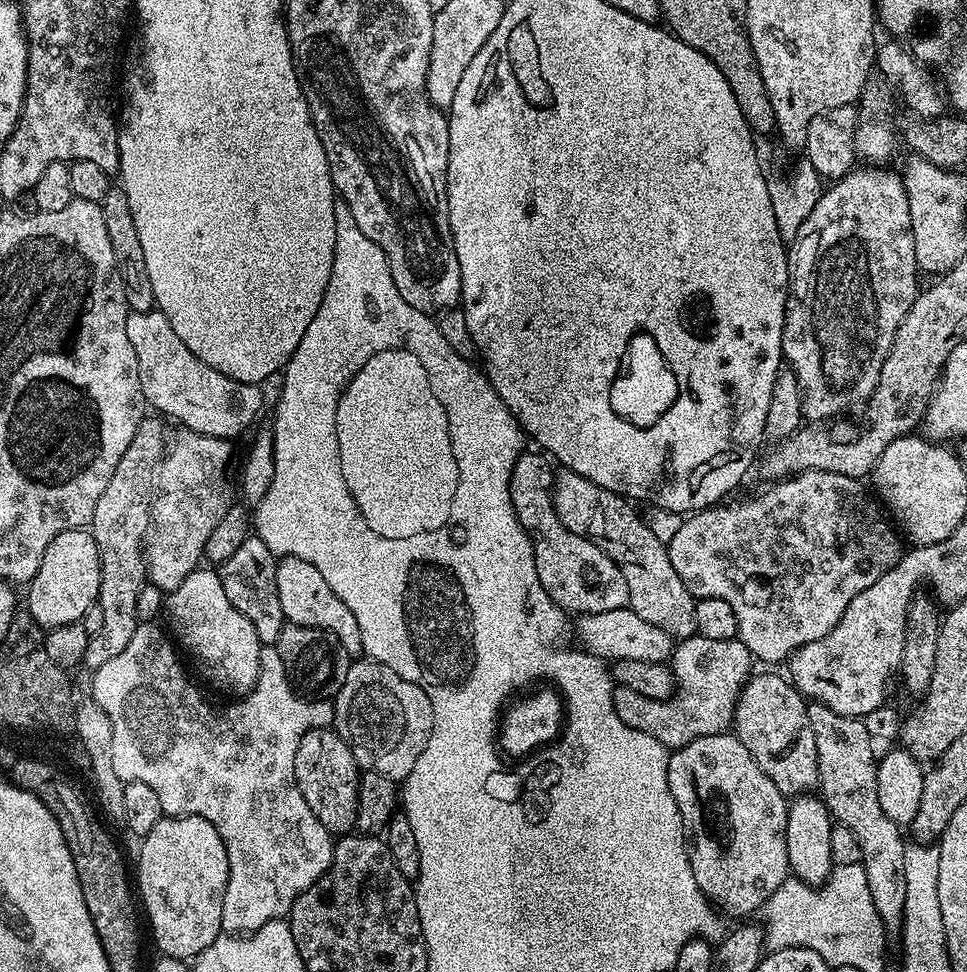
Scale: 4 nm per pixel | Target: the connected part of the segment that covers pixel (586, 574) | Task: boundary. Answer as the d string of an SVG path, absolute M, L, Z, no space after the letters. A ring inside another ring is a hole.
M521 451L514 462L510 496L520 525L532 537L538 578L546 594L561 610L568 611L569 608L575 614L609 612L628 607L628 579L624 577L624 568L599 544L562 526L552 507L552 493L549 491L554 479L553 465L543 451L528 451Z

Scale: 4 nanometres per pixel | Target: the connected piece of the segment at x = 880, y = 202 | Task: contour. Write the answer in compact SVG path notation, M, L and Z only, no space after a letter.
M884 166L860 167L853 167L852 171L848 172L840 180L835 181L831 186L823 189L820 195L820 201L814 206L809 217L802 222L801 229L797 232L796 240L787 249L790 296L792 299L790 308L791 311L800 312L801 321L798 317L792 315L789 315L785 319L784 337L782 338L782 346L784 347L783 359L800 383L802 416L808 422L828 422L833 418L843 417L843 412L850 411L855 404L859 404L859 406L863 405L874 395L879 386L883 364L886 362L888 351L892 348L894 336L898 331L899 324L906 318L907 312L910 310L918 295L918 287L916 288L918 269L915 262L914 238L911 234L910 202L908 200L910 197L909 189L906 187L900 172L899 174L896 172L887 172Z

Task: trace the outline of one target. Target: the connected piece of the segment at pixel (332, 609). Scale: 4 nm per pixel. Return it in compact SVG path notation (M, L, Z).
M281 556L276 562L276 585L278 602L282 602L282 614L287 623L321 628L338 641L341 649L344 647L349 652L349 657L356 658L364 652L358 618L354 618L354 614L350 614L350 606L330 590L330 582L322 578L318 566L297 556Z

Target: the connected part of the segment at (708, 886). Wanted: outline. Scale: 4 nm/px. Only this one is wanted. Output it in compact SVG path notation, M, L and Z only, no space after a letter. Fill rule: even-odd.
M727 731L694 738L683 748L675 749L668 758L668 785L690 837L694 878L705 896L717 909L729 908L736 916L744 916L756 907L757 911L790 876L786 850L789 801L785 793L774 786L754 754Z

